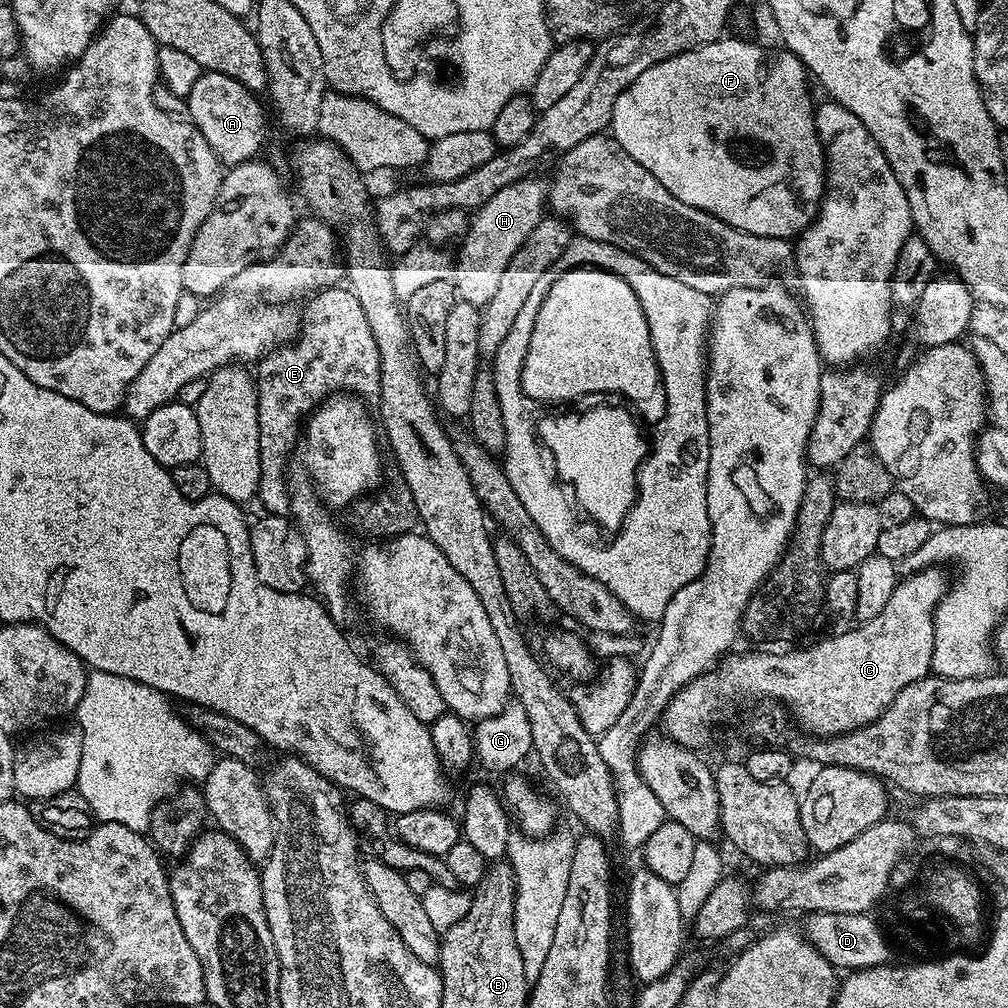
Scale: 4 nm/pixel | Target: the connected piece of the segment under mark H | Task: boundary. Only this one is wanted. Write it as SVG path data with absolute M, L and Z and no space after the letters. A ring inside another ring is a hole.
M525 178L498 190L490 202L475 209L466 233L462 237L460 257L454 260L454 283L459 299L477 306L483 306L494 298L510 258L514 258L518 246L530 238L530 230L546 212L546 184L542 179Z

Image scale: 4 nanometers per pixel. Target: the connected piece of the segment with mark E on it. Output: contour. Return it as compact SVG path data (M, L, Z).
M347 286L321 288L310 299L298 316L300 337L293 344L285 342L273 348L254 368L260 431L258 501L268 514L289 511L286 469L308 417L329 396L351 394L356 398L376 398L380 394L378 344L352 289Z

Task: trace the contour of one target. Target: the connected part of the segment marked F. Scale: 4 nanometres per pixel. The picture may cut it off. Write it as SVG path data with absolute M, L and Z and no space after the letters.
M728 39L715 40L712 44L658 62L650 66L650 70L642 70L642 74L638 74L638 78L634 78L634 82L630 82L630 86L626 86L622 94L618 94L618 102L614 102L610 135L624 147L630 158L634 158L634 162L638 162L638 166L646 166L646 170L650 170L650 174L654 174L654 178L658 178L658 182L662 182L662 186L666 186L666 190L674 194L674 198L682 198L686 206L706 210L746 234L791 241L812 225L820 211L820 201L824 199L826 148L820 143L820 135L816 133L814 99L808 93L810 73L803 62L790 51L779 50L780 52L772 52L768 56L767 50L760 44Z

